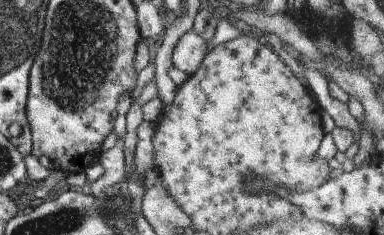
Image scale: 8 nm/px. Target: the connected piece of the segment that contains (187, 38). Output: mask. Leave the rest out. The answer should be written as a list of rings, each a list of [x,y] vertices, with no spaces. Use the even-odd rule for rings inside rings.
[[[190,30],[183,34],[172,50],[171,68],[190,75],[197,70],[207,52],[208,42]]]

